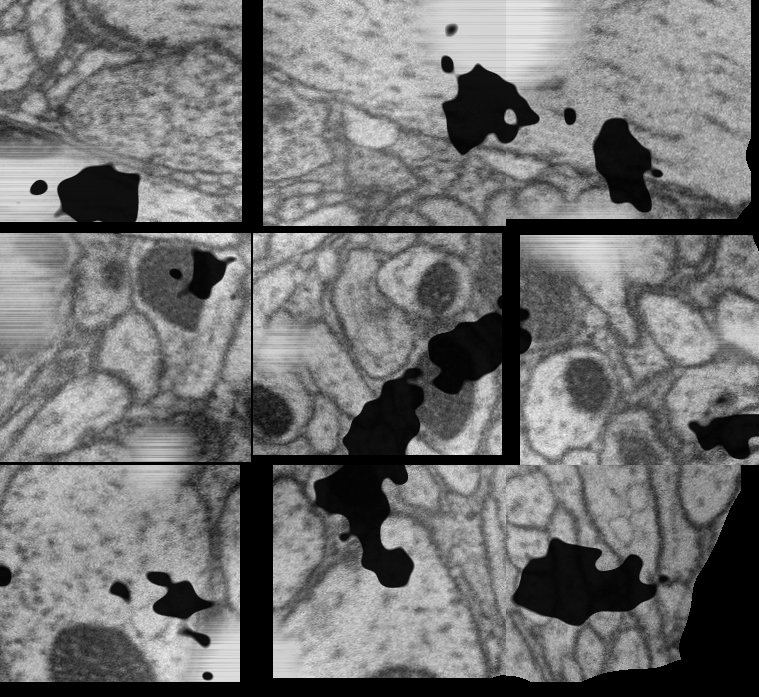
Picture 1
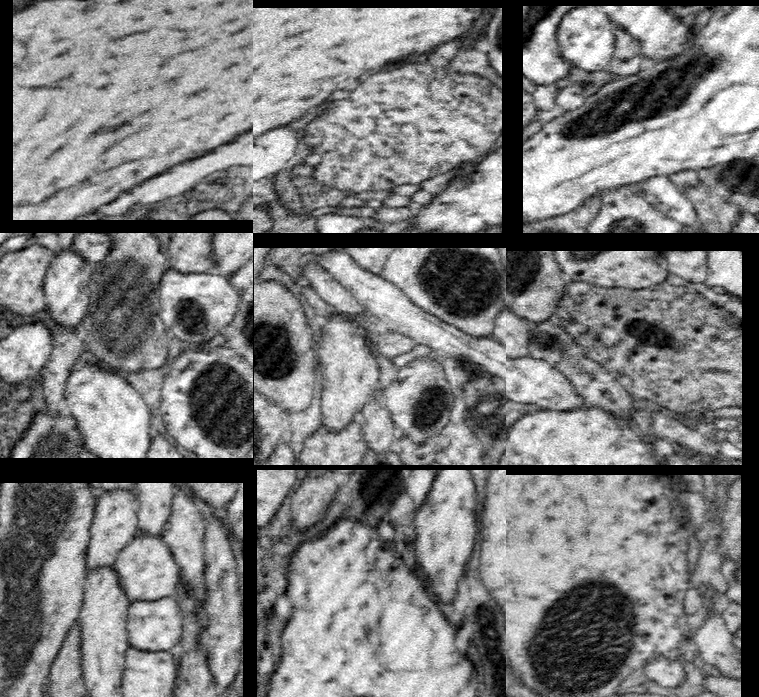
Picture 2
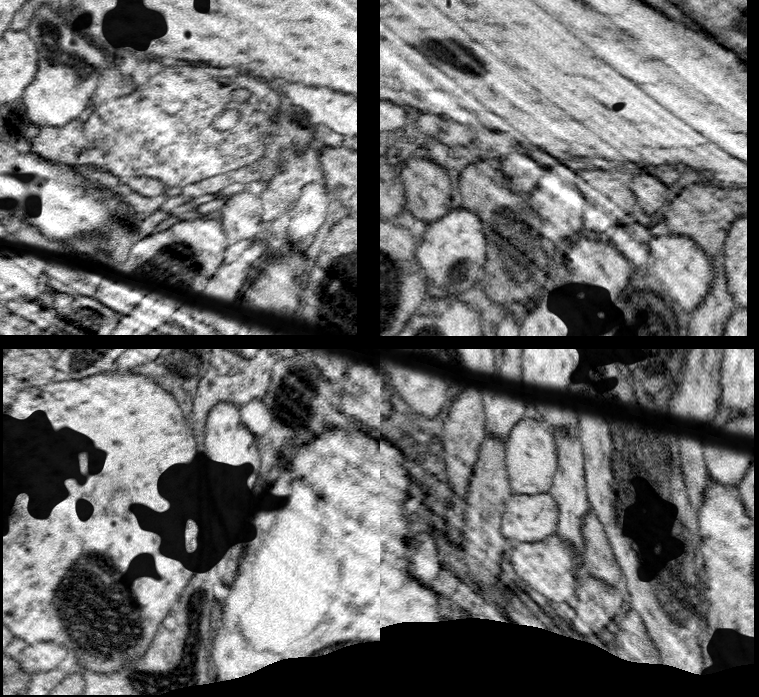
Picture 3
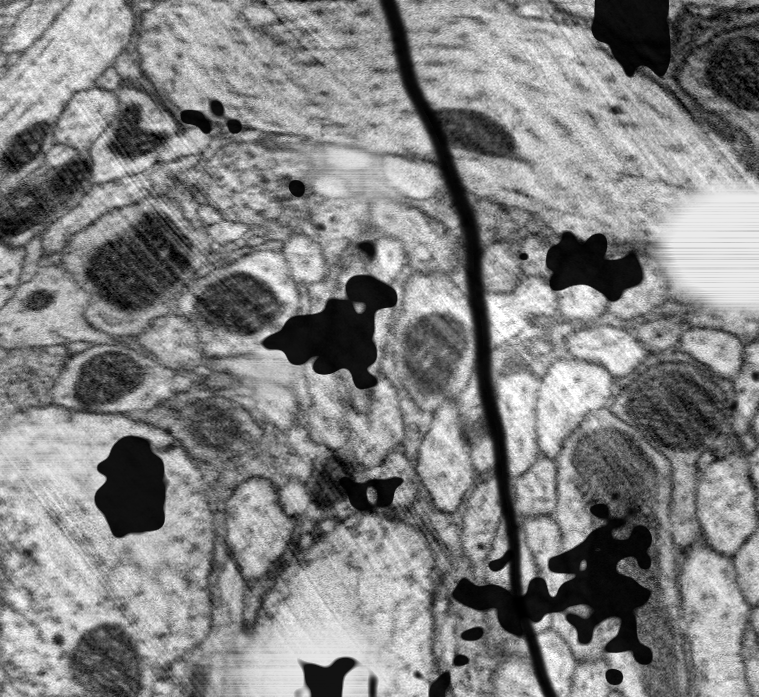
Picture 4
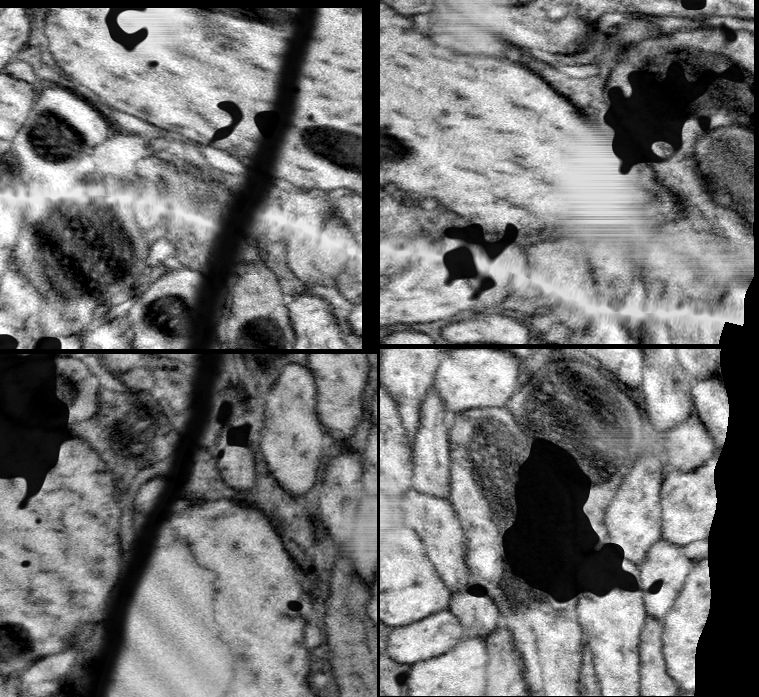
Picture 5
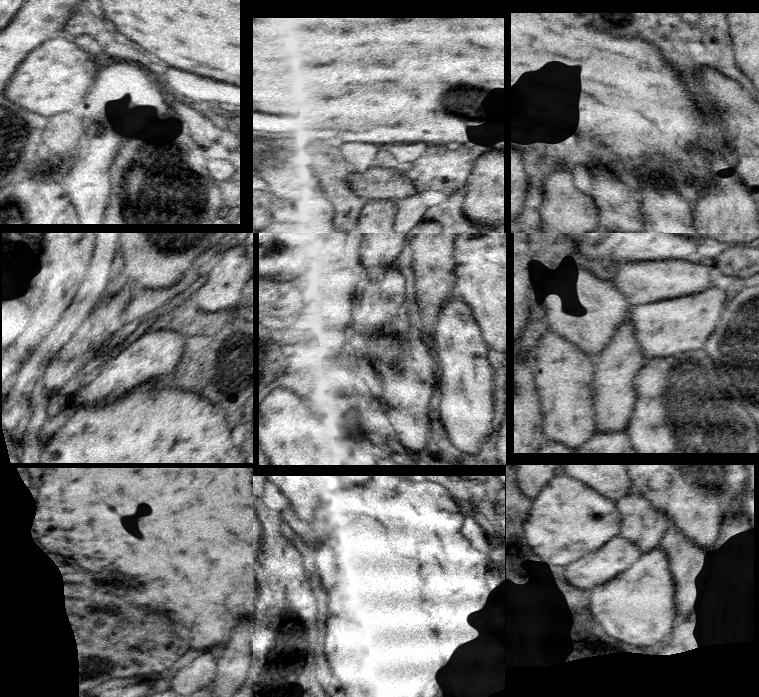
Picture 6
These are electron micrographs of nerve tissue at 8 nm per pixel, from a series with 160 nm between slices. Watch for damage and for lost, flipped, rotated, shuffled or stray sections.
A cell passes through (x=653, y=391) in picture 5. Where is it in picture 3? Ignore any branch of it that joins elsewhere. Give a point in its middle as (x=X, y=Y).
(x=701, y=389)

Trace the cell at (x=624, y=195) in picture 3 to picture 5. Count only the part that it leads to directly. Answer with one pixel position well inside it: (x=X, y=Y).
(x=560, y=271)

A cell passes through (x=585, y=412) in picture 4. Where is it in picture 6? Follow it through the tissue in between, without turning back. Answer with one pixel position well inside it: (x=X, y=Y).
(x=682, y=325)

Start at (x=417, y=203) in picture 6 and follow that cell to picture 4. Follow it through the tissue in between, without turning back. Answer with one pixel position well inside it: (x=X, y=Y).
(x=387, y=256)

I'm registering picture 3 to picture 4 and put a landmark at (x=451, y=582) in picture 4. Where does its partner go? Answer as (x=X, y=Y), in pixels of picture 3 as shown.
(x=409, y=485)

